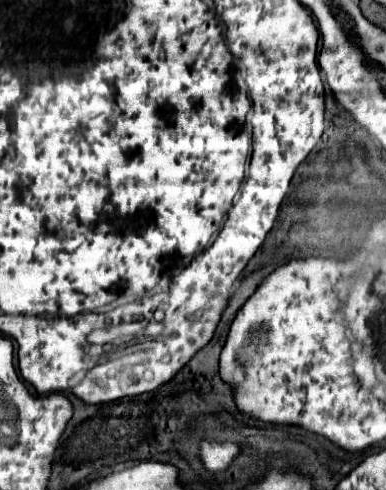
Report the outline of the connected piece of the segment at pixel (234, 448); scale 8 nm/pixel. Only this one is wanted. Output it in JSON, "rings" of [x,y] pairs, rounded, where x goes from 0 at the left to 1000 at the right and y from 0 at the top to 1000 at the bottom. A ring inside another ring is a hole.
{"rings":[[[521,902],[521,939],[531,951],[552,963],[583,959],[604,943],[604,935],[619,927],[619,910],[604,902]]]}

